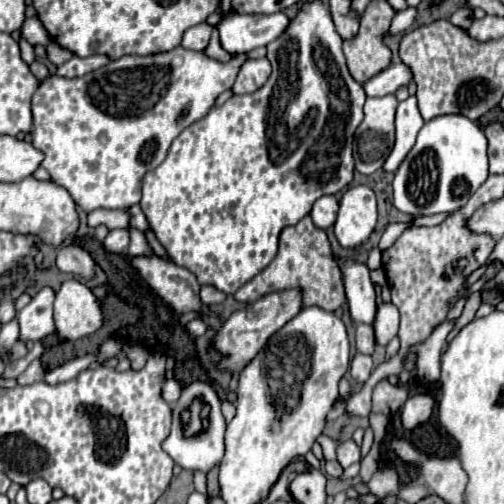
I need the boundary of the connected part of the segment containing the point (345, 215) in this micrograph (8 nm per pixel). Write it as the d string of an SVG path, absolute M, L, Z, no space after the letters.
M366 185L350 187L342 201L334 223L334 235L344 249L360 247L368 241L376 227L376 197Z

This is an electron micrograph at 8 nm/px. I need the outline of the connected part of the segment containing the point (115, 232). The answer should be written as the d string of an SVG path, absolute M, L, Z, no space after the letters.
M112 229L106 235L106 239L102 241L102 245L108 253L122 253L128 247L128 241L130 241L130 237L128 237L126 229Z

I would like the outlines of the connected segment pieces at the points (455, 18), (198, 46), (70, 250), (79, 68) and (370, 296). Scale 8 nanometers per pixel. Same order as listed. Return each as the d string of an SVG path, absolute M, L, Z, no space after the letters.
M468 7L458 9L458 11L456 11L456 13L450 17L450 21L452 21L456 27L468 29L468 25L470 25L470 21L472 21L472 11L470 11Z
M198 23L198 25L194 25L194 27L190 27L190 29L184 31L180 45L186 47L186 49L202 51L208 45L210 31L212 31L212 27L208 23Z
M74 245L60 247L56 265L60 271L72 273L84 281L90 281L96 277L96 263L94 263L92 255L88 251L84 251L82 247L74 247Z
M90 55L90 57L72 57L70 61L66 61L64 65L58 67L58 75L62 77L82 77L90 71L96 71L98 67L104 67L106 63L110 63L112 59L108 55Z
M344 259L340 261L344 273L344 289L348 297L350 315L356 323L374 323L376 317L376 289L370 281L370 271L366 265Z

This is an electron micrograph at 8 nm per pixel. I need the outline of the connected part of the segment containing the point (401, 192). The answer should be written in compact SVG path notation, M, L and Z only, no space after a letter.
M440 115L428 121L418 133L416 145L396 171L394 207L408 215L454 213L488 177L488 141L482 127L464 115Z

